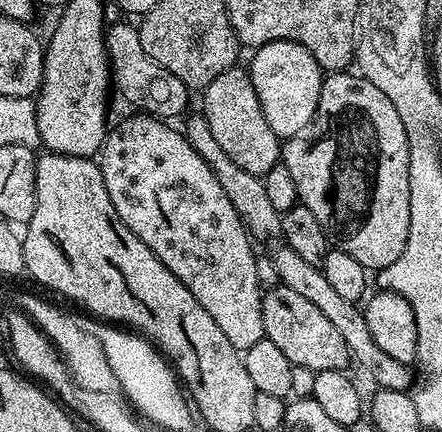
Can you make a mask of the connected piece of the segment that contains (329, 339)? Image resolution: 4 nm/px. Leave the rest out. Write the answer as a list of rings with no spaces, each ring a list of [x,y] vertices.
[[[285,286],[269,289],[262,297],[262,313],[265,339],[276,342],[277,348],[286,355],[290,364],[304,366],[313,372],[346,370],[351,367],[352,357],[344,337],[317,306],[312,306],[308,298],[296,294],[296,290]]]

